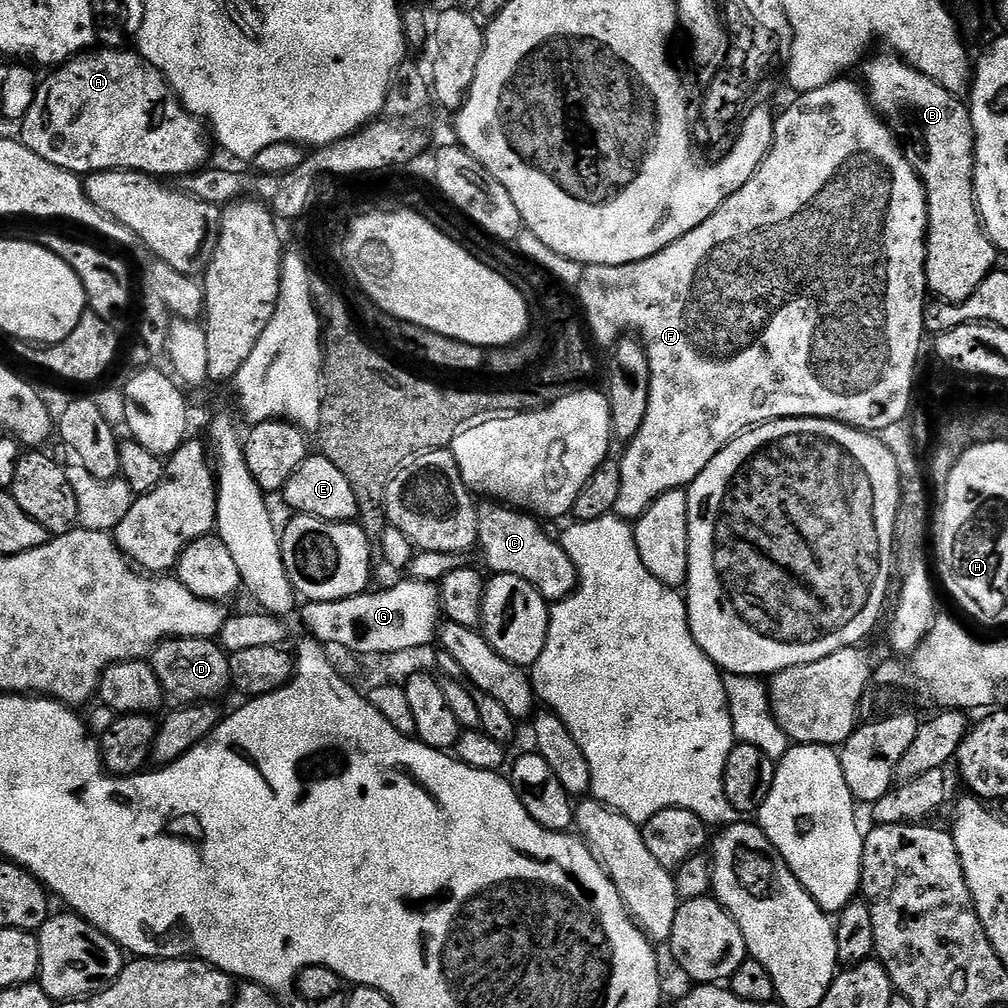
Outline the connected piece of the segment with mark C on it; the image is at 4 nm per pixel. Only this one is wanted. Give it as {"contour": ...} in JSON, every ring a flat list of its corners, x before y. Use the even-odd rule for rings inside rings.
{"contour":[[484,502,479,505,478,548,484,551,484,560,493,573,522,578,530,582,538,594,549,602,565,600,576,590,578,583,574,562,566,554,560,540,546,538,541,521,528,513,513,510,500,502]]}

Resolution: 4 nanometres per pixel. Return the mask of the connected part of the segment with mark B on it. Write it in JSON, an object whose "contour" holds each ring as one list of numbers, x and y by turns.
{"contour":[[895,54,883,55,876,57,873,55,871,58,863,61,864,80,862,79,862,84,866,89,868,103,876,109,876,115,891,128,892,135,902,145,904,156,910,161,912,169,915,170,917,176,919,176,921,182,924,184,924,194,928,199,928,249,926,250,924,273,928,279,929,293,941,301,950,304,960,304,966,298,970,298,970,294,974,294,974,290,978,290,978,286,982,286,984,279,997,267,996,259,998,259,996,247,992,244,992,239,990,239,988,233,985,232,984,224,980,221,980,211,976,209,976,186,972,182,976,173,976,135,974,134,974,126,972,125,972,114,969,105,961,97,942,90,942,86,938,86,938,82,934,82,930,78,923,76,918,70,914,70,905,60,900,59,899,56]]}

